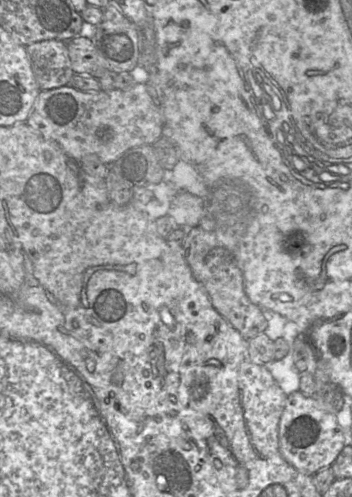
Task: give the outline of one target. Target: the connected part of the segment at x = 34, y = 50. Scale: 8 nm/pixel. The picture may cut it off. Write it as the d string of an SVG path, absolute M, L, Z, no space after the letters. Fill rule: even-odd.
M55 39L43 40L26 46L26 52L41 90L69 85L74 71L66 42Z

